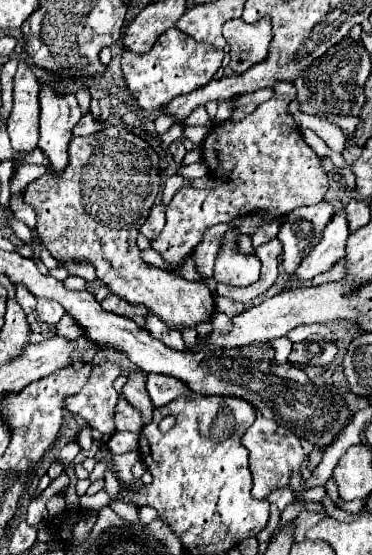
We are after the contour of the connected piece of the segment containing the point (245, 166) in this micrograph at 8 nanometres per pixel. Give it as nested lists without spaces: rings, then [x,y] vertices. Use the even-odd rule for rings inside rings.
[[[288,82],[274,84],[274,96],[260,104],[244,120],[226,120],[214,124],[204,140],[202,158],[212,176],[226,178],[226,186],[214,190],[182,188],[166,206],[166,226],[158,238],[152,240],[152,248],[166,258],[172,266],[178,266],[186,254],[190,254],[202,240],[206,228],[230,222],[240,214],[266,212],[268,220],[284,216],[298,206],[316,204],[324,200],[328,190],[328,174],[324,172],[316,152],[302,140],[300,128],[288,114],[290,100],[296,98],[296,90]]]

